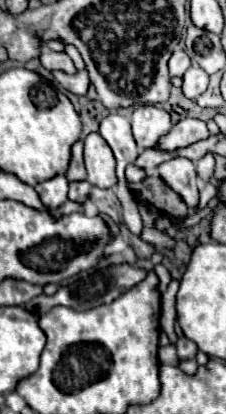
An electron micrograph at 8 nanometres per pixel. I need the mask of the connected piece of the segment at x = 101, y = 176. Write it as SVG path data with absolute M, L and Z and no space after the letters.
M89 134L85 138L85 166L87 180L97 188L113 188L115 178L115 158L105 140L99 134Z

